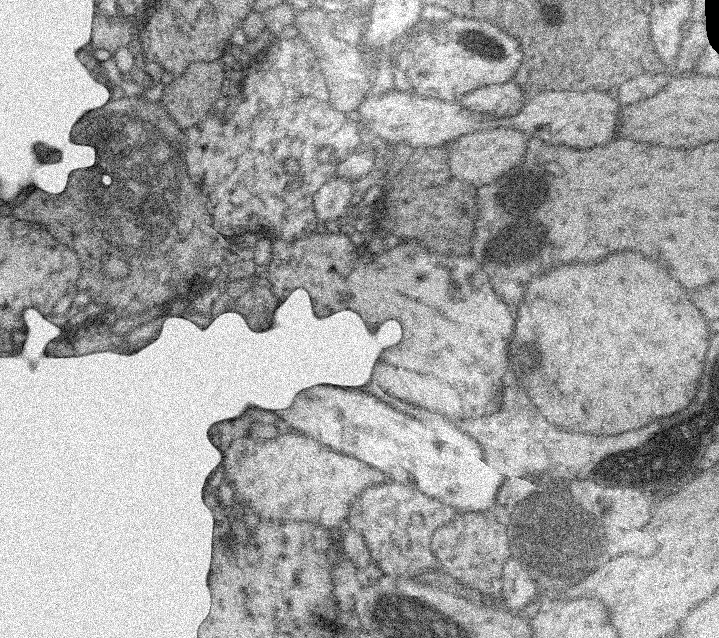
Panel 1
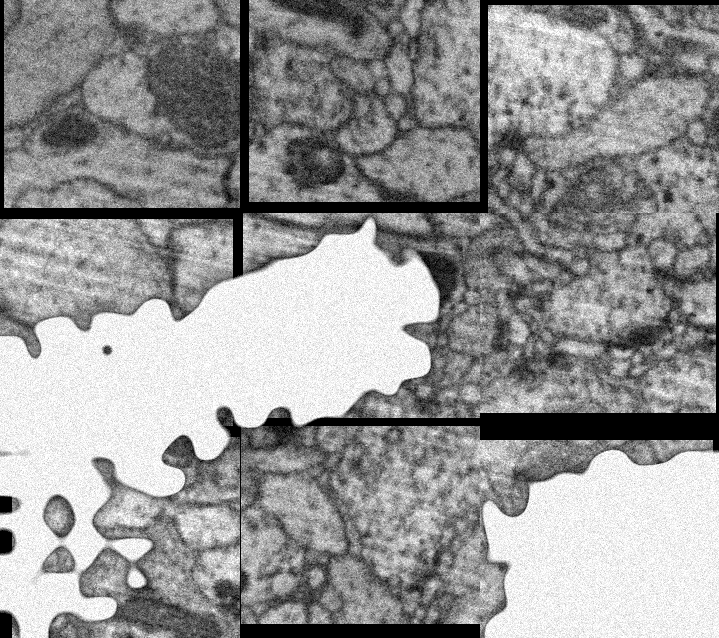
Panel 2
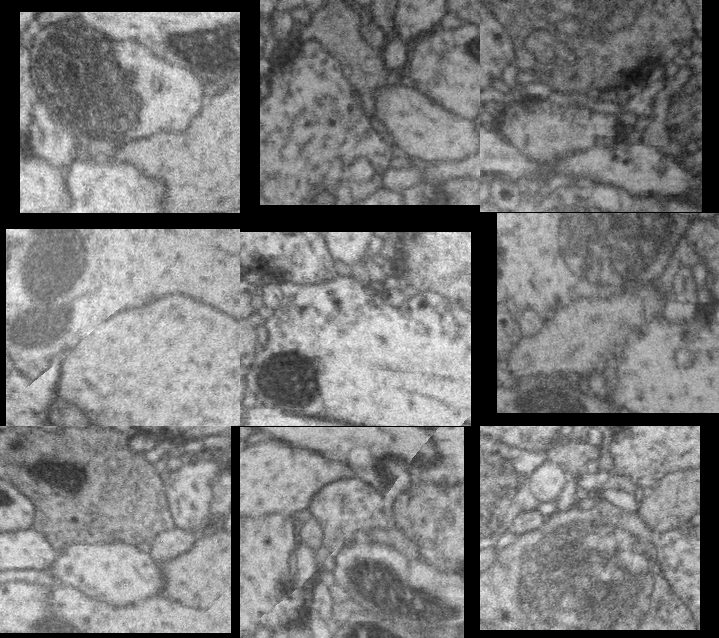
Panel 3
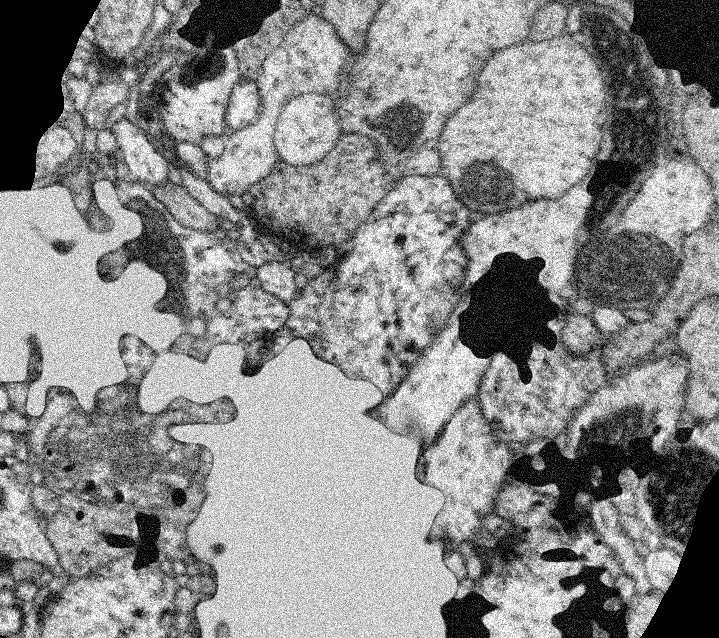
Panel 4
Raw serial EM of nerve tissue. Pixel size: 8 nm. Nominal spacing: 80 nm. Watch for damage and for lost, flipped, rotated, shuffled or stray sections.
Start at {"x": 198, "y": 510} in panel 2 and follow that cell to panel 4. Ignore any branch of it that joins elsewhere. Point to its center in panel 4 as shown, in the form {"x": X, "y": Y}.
{"x": 242, "y": 107}

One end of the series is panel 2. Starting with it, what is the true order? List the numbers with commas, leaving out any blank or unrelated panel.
2, 3, 1, 4

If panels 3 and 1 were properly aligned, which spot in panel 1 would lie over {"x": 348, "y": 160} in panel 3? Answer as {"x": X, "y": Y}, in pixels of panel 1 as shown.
{"x": 316, "y": 147}

